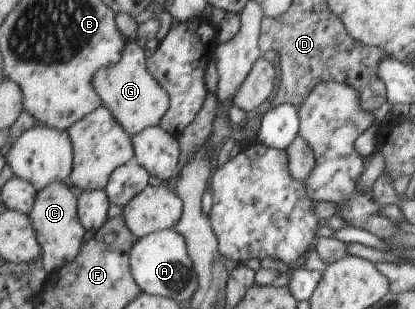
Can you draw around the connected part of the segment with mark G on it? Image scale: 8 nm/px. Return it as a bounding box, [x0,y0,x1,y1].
[92,40,168,136]

